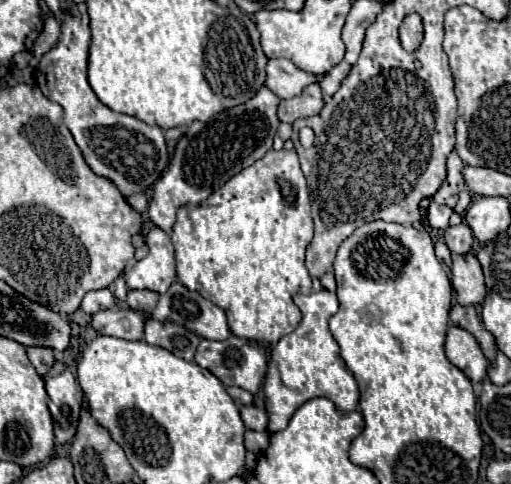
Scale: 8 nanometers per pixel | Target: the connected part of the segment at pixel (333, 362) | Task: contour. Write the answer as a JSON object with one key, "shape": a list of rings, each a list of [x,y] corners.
{"shape":[[[324,288],[320,292],[296,294],[294,304],[302,312],[302,322],[292,334],[284,336],[272,350],[272,362],[268,364],[268,374],[264,382],[270,432],[284,430],[294,410],[310,398],[316,398],[316,396],[330,398],[340,410],[348,412],[348,410],[356,410],[358,396],[360,396],[358,384],[340,356],[340,346],[328,330],[328,320],[338,310],[336,294]]]}

